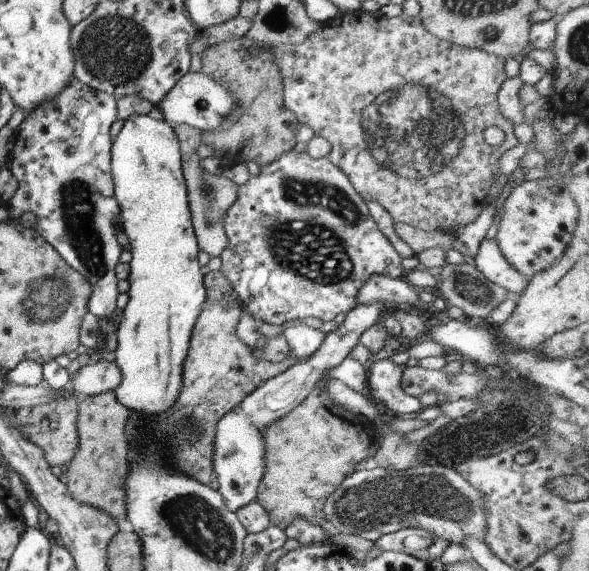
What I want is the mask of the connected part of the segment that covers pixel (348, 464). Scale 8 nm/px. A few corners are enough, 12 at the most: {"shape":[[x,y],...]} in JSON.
{"shape":[[324,393],[264,431],[270,524],[327,525],[324,500],[373,442]]}

